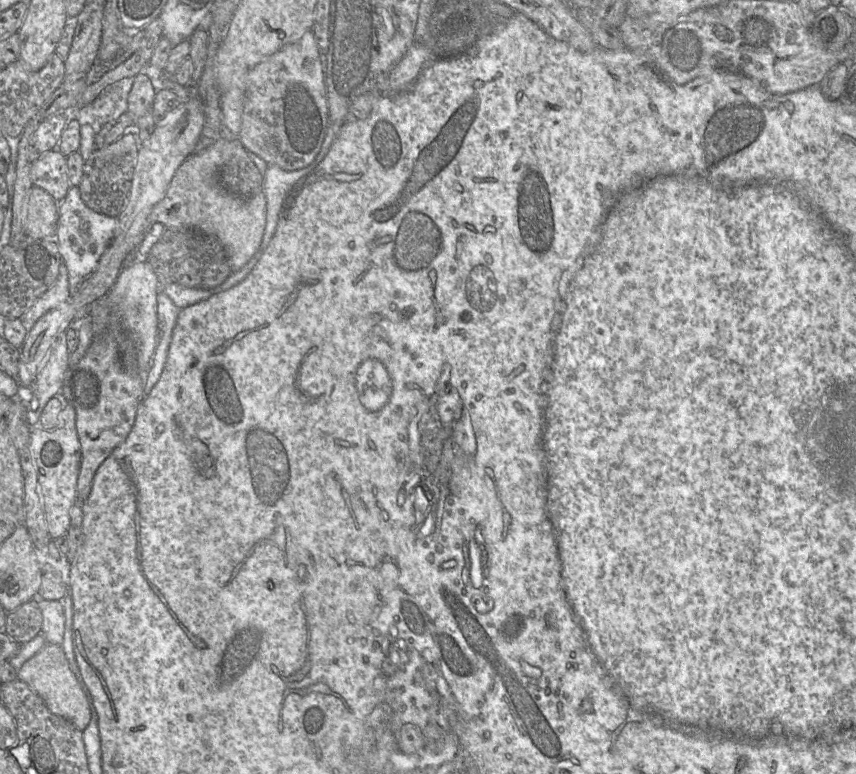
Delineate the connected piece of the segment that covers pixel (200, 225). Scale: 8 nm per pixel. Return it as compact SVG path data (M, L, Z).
M225 138L213 139L214 143L202 150L195 150L176 171L165 197L157 203L148 217L148 228L156 222L172 230L197 230L216 237L223 245L231 272L241 270L255 255L262 242L266 226L266 198L259 192L253 198L240 199L230 194L220 181L220 170L235 152L235 145Z

